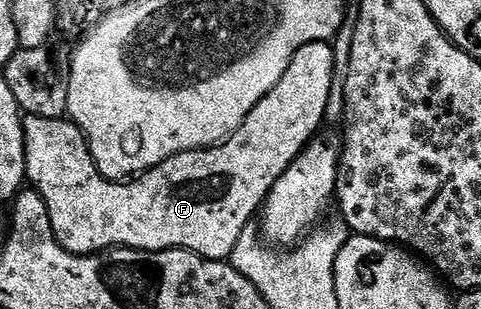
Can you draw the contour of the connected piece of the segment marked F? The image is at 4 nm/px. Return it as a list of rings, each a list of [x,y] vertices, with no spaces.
[[[317,41],[300,47],[300,51],[296,51],[284,79],[280,79],[280,83],[276,83],[276,87],[272,87],[272,91],[268,91],[268,95],[264,95],[264,99],[260,99],[260,103],[256,103],[256,107],[252,107],[252,111],[246,116],[240,128],[231,137],[227,137],[221,145],[211,145],[208,149],[189,149],[180,155],[172,155],[172,159],[152,167],[137,179],[130,179],[125,183],[109,181],[99,171],[92,159],[90,144],[87,143],[79,125],[75,125],[66,117],[48,119],[47,117],[27,116],[22,122],[24,139],[26,140],[26,176],[29,184],[37,189],[38,194],[48,207],[48,215],[52,219],[52,227],[58,236],[59,243],[73,253],[101,253],[107,249],[147,249],[150,253],[159,253],[162,249],[187,249],[213,261],[226,261],[234,252],[240,238],[247,232],[246,224],[253,217],[255,220],[256,214],[261,210],[266,197],[272,191],[272,187],[280,179],[280,175],[284,175],[284,171],[288,171],[290,164],[305,151],[311,141],[315,140],[317,133],[314,132],[321,127],[322,120],[325,119],[326,112],[330,109],[330,96],[334,93],[334,47],[329,41]]]

